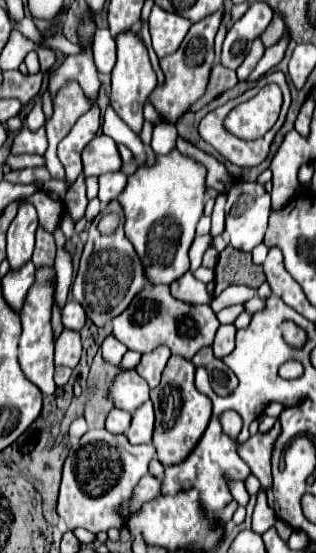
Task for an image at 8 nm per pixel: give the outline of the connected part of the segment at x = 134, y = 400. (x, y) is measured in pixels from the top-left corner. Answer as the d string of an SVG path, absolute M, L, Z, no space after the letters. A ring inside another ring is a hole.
M124 370L120 376L116 376L112 386L112 400L114 406L126 412L136 412L140 404L144 404L150 396L150 386L144 378L136 374L136 370Z

